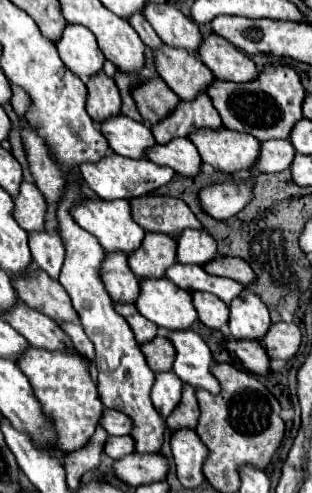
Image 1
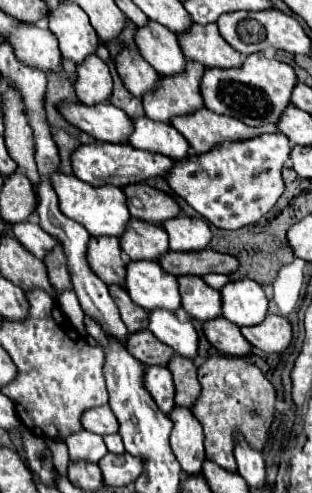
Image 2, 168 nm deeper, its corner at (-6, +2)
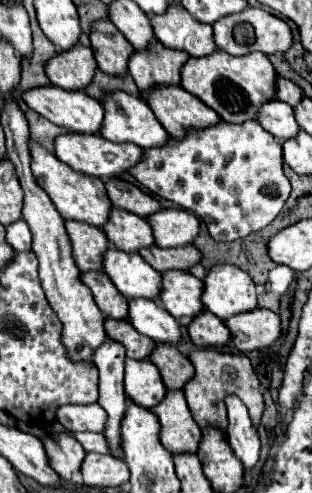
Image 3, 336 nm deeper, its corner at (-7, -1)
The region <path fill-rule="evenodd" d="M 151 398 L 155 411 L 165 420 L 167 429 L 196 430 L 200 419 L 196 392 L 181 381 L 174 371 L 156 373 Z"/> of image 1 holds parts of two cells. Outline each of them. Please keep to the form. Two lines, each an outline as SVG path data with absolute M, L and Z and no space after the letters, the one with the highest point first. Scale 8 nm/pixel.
M174 371L156 373L151 398L155 411L166 420L175 411L180 399L182 399L185 383L181 381Z
M185 384L182 399L180 399L175 411L172 411L171 415L166 418L165 424L171 433L180 429L196 430L199 419L200 410L196 392Z

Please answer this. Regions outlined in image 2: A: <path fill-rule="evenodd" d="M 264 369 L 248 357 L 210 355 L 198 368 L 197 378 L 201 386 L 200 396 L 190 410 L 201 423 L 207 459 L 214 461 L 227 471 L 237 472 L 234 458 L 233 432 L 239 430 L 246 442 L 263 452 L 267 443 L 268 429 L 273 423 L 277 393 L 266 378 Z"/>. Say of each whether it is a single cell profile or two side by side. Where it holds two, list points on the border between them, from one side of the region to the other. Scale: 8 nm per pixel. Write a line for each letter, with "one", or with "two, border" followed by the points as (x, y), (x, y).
A: one

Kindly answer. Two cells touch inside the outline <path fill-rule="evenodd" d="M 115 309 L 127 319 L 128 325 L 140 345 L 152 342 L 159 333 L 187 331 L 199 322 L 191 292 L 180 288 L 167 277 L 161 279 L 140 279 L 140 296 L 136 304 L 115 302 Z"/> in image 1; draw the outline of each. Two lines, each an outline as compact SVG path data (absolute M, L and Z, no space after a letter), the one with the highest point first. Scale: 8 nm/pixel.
M167 277L161 279L140 279L140 296L136 308L146 319L159 327L160 332L187 331L199 322L191 292L180 288Z
M115 302L115 309L120 312L120 315L124 316L124 319L127 319L128 325L130 325L140 345L152 342L152 339L161 333L159 327L149 321L149 319L146 319L138 311L135 304Z

